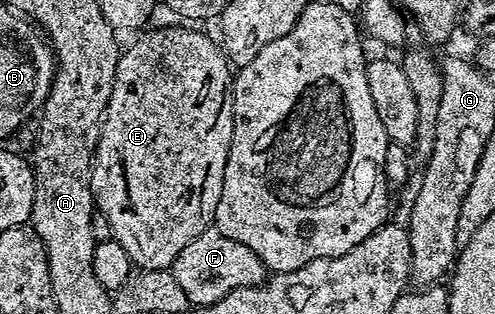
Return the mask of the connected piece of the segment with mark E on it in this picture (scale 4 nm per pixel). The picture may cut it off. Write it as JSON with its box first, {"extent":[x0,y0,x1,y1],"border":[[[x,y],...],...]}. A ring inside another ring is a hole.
{"extent":[90,25,234,270],"border":[[[180,25],[184,26],[164,26],[161,30],[149,29],[147,32],[141,33],[137,37],[141,38],[137,42],[130,43],[121,53],[118,68],[114,72],[110,100],[104,109],[104,117],[100,119],[100,135],[92,157],[90,188],[95,209],[100,210],[109,221],[112,233],[111,241],[122,244],[122,248],[126,248],[126,252],[140,270],[169,269],[174,264],[178,252],[182,252],[182,248],[186,248],[186,244],[190,244],[190,240],[194,240],[194,236],[198,236],[203,230],[207,230],[213,225],[218,200],[222,196],[222,180],[230,152],[230,140],[232,139],[232,100],[230,95],[234,81],[233,67],[224,57],[221,43],[215,37],[212,39],[210,35],[203,34],[200,30],[191,30],[188,27],[191,25]]]}

